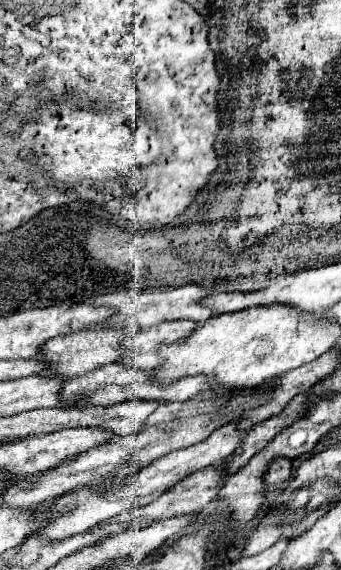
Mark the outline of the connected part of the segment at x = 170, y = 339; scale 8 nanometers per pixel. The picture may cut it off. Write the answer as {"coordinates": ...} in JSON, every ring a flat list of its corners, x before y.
{"coordinates":[[191,320,163,322,157,326,145,328,135,338,125,340,127,354,121,358,121,364,153,370,163,362,157,350,165,344,175,344,189,338,195,332,195,328,197,328,197,322,191,322]]}

